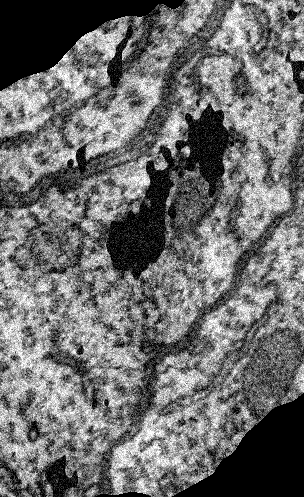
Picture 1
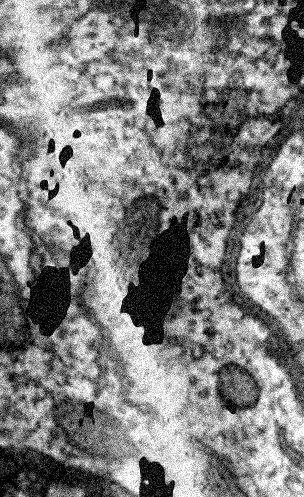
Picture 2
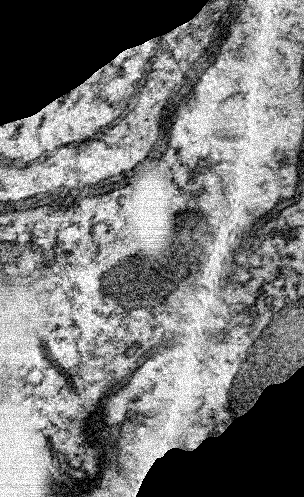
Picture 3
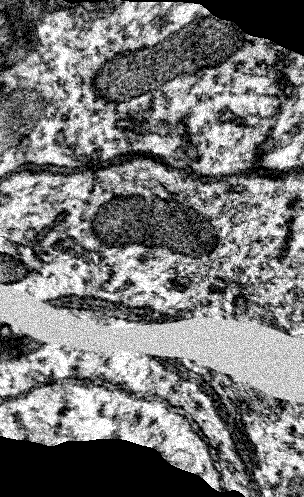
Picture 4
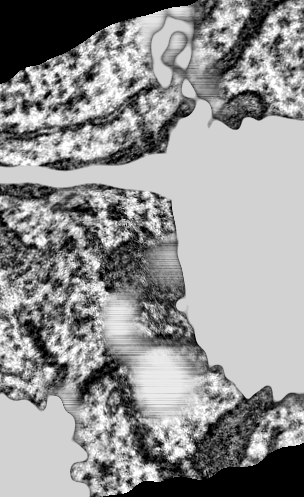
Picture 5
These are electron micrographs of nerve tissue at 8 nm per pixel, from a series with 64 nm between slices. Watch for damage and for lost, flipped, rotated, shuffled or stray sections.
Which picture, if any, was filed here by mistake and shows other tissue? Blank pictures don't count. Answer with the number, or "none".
none

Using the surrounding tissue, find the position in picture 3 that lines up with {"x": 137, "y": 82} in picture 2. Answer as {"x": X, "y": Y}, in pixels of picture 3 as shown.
{"x": 23, "y": 348}

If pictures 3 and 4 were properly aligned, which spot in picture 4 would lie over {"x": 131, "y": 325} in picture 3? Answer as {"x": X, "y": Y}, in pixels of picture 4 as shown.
{"x": 218, "y": 208}

